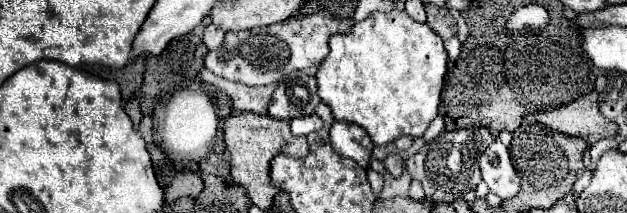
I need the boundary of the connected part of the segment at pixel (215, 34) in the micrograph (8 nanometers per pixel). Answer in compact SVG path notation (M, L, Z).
M210 24L210 26L204 28L204 36L202 36L202 40L204 40L204 44L206 44L208 50L216 50L216 48L224 42L224 34L226 34L224 30L220 30L218 26Z

